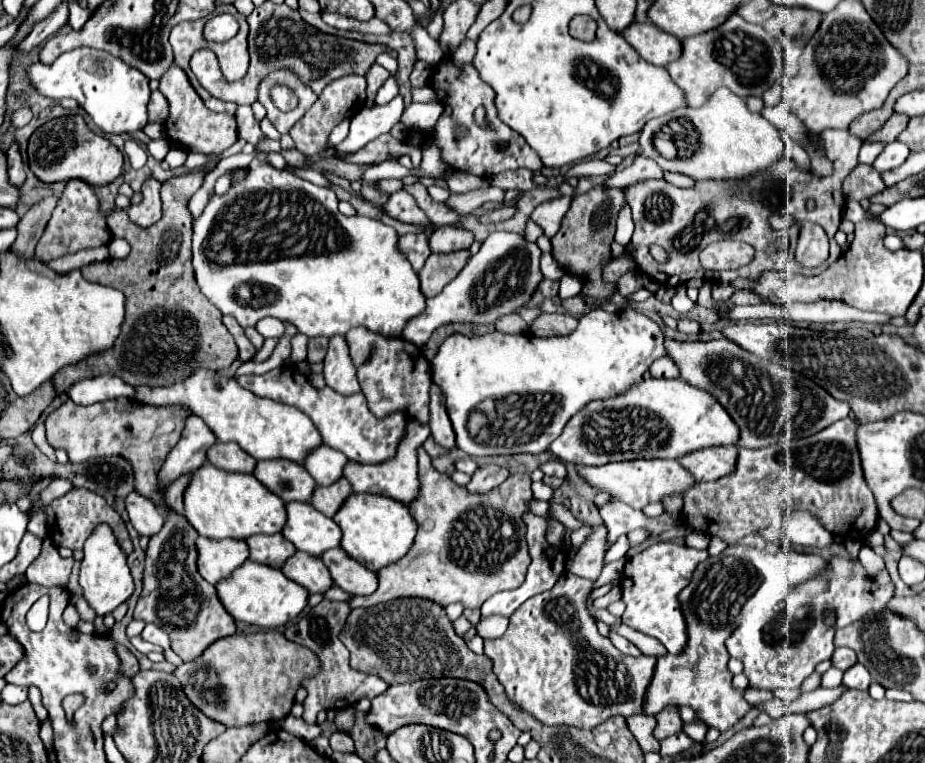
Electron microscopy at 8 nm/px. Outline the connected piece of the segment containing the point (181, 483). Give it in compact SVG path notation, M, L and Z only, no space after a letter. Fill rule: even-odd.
M192 471L178 477L164 493L164 501L168 507L172 507L176 513L184 513L184 491L186 491L186 485L190 483L190 477L192 477Z

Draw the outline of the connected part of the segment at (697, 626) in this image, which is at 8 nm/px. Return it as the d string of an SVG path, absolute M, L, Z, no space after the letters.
M730 545L718 557L708 557L696 567L692 581L680 593L682 611L688 625L688 645L680 655L668 653L658 657L656 671L646 695L646 715L656 715L668 705L686 705L696 711L700 721L722 733L734 727L752 709L752 705L742 699L742 691L730 685L732 675L726 669L730 655L724 641L736 629L744 603L760 587L764 579L760 567L768 561L768 557L770 555L766 551L758 551L754 547Z

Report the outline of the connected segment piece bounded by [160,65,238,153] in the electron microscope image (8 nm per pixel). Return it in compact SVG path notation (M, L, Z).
M172 65L170 71L160 79L160 91L164 93L164 97L170 103L166 131L172 141L184 143L184 145L192 147L196 153L222 153L238 141L236 119L228 113L214 113L214 111L206 109L206 105L202 103L202 99L190 85L186 73L178 65Z

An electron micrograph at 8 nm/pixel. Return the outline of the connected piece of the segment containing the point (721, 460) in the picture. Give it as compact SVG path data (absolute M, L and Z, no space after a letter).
M734 445L710 447L688 453L678 461L696 477L696 481L718 481L734 471L734 465L738 461L738 449Z

